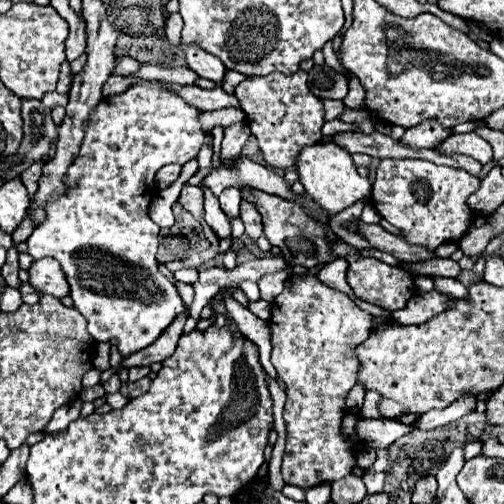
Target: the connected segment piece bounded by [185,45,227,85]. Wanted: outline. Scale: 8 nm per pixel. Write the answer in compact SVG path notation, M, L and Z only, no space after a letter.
M189 45L185 49L185 57L187 57L187 63L189 67L199 75L199 77L205 77L217 85L221 85L223 77L225 77L225 65L211 53L205 53L203 49L199 49L197 45Z

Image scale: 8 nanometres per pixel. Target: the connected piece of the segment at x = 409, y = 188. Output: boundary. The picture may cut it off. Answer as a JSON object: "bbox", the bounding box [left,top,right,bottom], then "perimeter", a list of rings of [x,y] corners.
{"bbox":[371,159,479,249],"perimeter":[[[383,159],[377,167],[377,179],[371,189],[371,205],[377,213],[387,219],[391,225],[399,227],[405,233],[407,243],[423,245],[427,249],[437,249],[441,243],[459,241],[469,229],[469,221],[473,217],[467,207],[467,197],[479,189],[479,179],[469,175],[465,169],[453,169],[443,165],[433,165],[423,159]]]}

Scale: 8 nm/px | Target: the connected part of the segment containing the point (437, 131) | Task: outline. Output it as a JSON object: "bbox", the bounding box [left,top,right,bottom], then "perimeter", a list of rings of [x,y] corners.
{"bbox":[403,121,453,149],"perimeter":[[[423,121],[421,125],[409,127],[403,135],[405,145],[415,149],[429,149],[439,147],[449,135],[453,135],[453,129],[445,129],[445,125],[437,125],[437,121]]]}

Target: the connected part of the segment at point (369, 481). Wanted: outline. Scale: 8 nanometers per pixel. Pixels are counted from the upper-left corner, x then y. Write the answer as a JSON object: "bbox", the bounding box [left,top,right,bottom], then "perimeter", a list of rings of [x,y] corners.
{"bbox":[363,473,385,493],"perimeter":[[[367,473],[363,477],[363,483],[367,487],[367,493],[377,493],[383,491],[383,483],[385,483],[385,473]]]}

